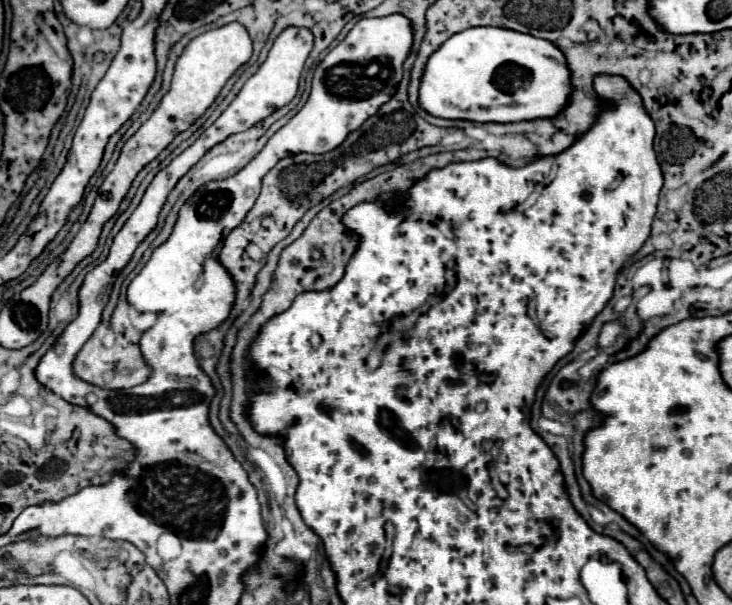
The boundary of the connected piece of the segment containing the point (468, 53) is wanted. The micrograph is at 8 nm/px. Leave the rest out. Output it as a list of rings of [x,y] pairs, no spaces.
[[[472,27],[452,35],[428,59],[420,85],[420,107],[434,117],[478,123],[552,119],[572,95],[564,53],[546,39],[502,27]]]

